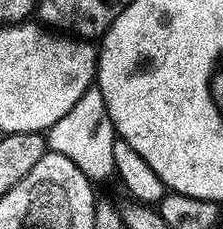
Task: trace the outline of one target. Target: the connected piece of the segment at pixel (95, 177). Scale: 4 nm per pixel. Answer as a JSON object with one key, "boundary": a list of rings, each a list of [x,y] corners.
{"boundary":[[[93,85],[78,99],[77,105],[74,105],[65,117],[48,129],[46,143],[49,150],[70,157],[84,176],[93,183],[99,183],[108,177],[110,179],[115,172],[114,141],[117,137],[116,128],[110,121],[109,111],[106,109],[105,98],[102,97],[100,88]]]}

